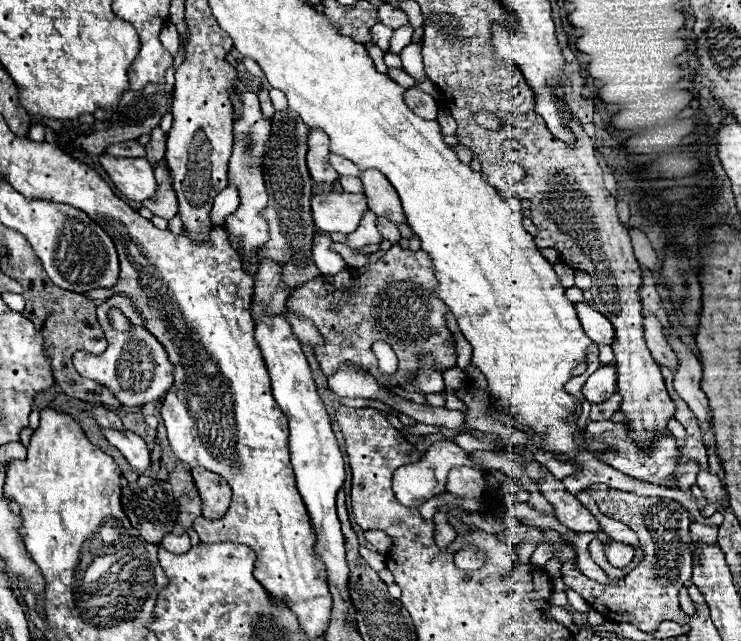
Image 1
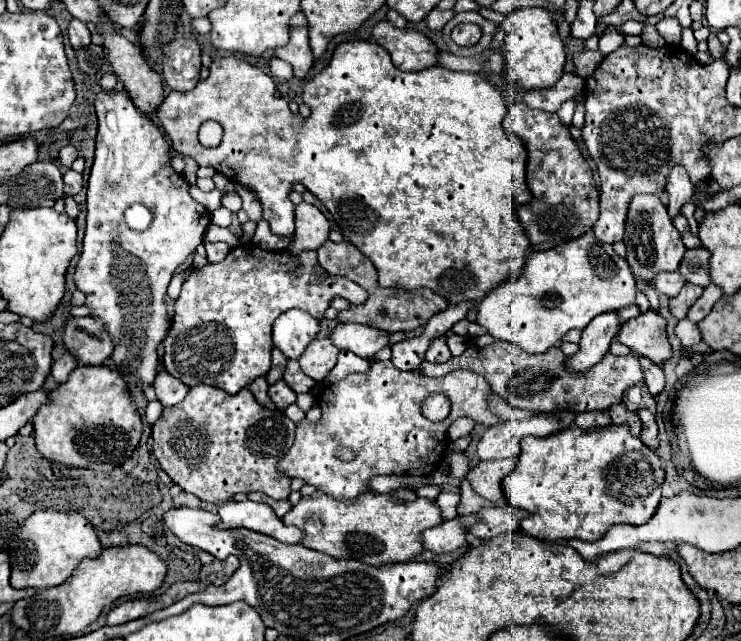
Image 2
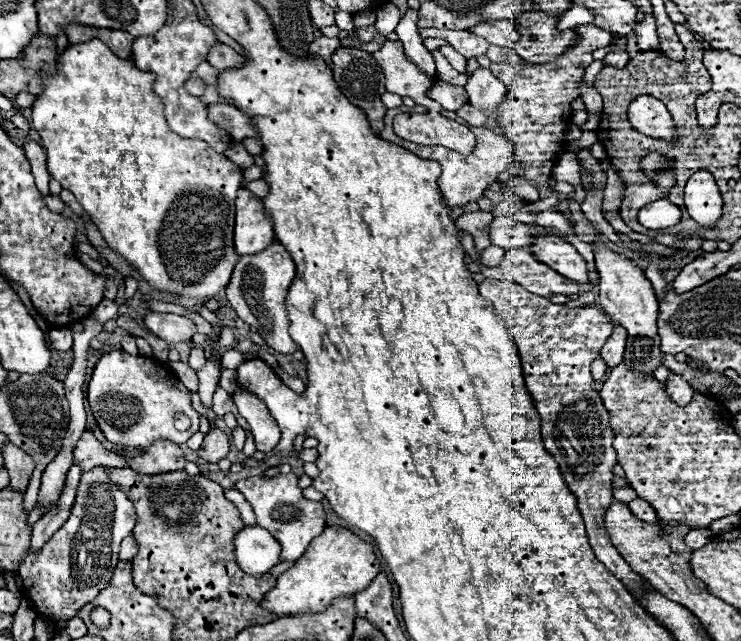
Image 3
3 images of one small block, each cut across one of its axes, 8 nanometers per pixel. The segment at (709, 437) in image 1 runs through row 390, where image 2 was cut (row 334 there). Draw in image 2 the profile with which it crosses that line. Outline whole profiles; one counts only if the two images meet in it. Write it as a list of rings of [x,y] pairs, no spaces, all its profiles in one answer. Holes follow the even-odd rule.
[[[690,320],[678,322],[678,326],[676,326],[676,336],[678,336],[678,340],[682,342],[684,348],[688,348],[688,346],[692,346],[692,344],[698,344],[698,342],[702,340],[702,334],[700,334],[700,330],[698,330],[698,324],[694,324],[694,322],[690,322]]]

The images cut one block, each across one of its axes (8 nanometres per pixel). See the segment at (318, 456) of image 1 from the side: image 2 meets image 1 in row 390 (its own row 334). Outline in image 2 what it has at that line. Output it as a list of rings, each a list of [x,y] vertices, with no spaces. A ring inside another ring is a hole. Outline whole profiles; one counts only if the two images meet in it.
[[[288,310],[274,322],[272,338],[274,346],[284,352],[286,358],[300,358],[306,346],[316,338],[320,322],[304,310]]]

